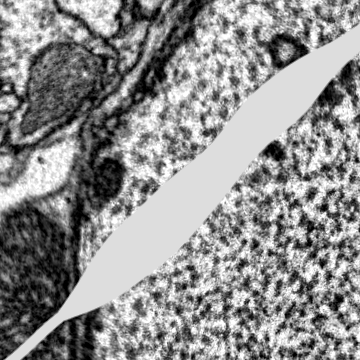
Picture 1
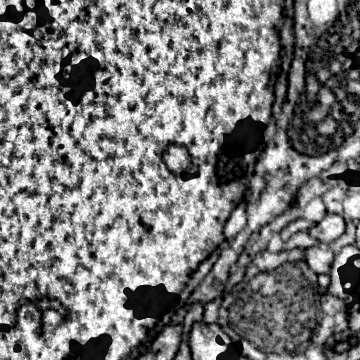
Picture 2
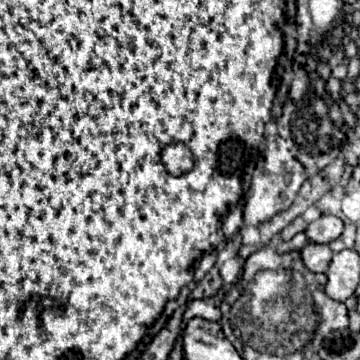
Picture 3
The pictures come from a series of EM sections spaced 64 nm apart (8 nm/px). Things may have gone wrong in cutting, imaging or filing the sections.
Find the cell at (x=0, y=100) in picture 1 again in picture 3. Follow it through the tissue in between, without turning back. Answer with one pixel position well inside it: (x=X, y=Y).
(x=318, y=257)

